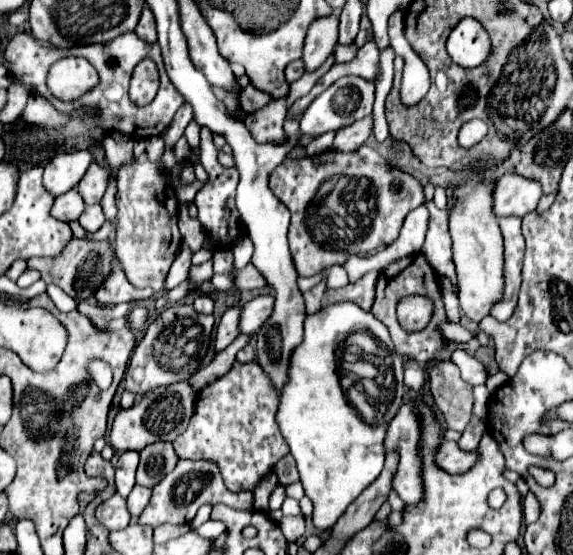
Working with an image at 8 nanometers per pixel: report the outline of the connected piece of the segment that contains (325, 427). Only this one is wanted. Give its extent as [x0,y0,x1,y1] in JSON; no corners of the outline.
[276,305,404,531]

